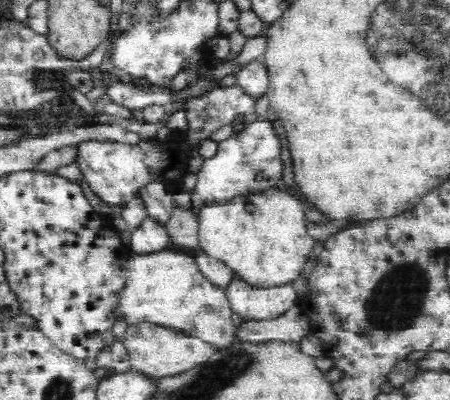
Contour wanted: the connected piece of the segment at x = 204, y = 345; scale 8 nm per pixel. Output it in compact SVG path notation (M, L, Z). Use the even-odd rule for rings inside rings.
M138 323L128 327L123 336L123 343L127 348L132 369L156 379L182 374L206 362L218 349L214 344L202 340L199 336L192 336L177 328L150 323Z

